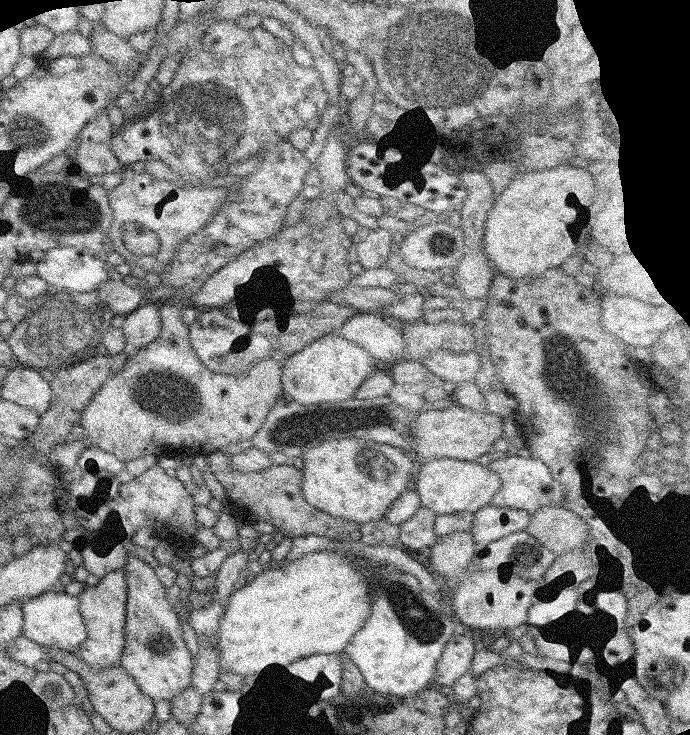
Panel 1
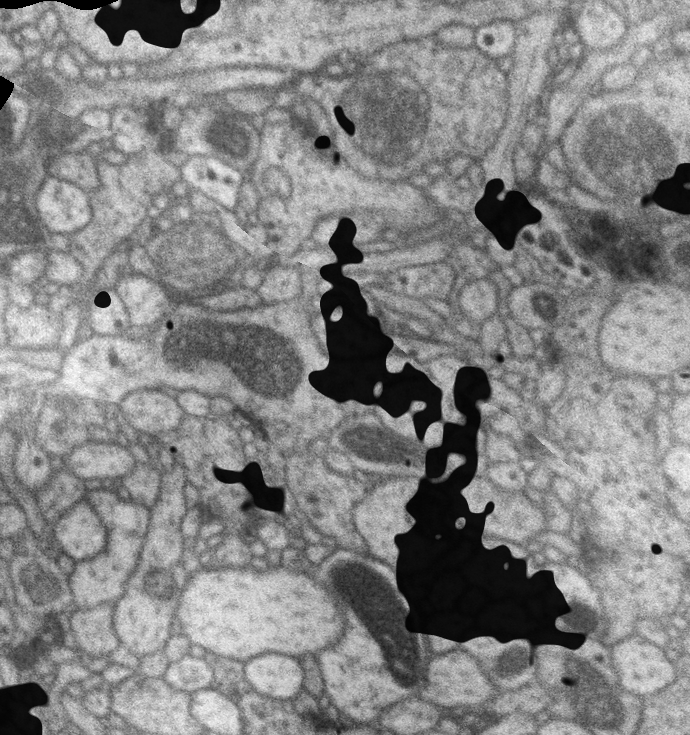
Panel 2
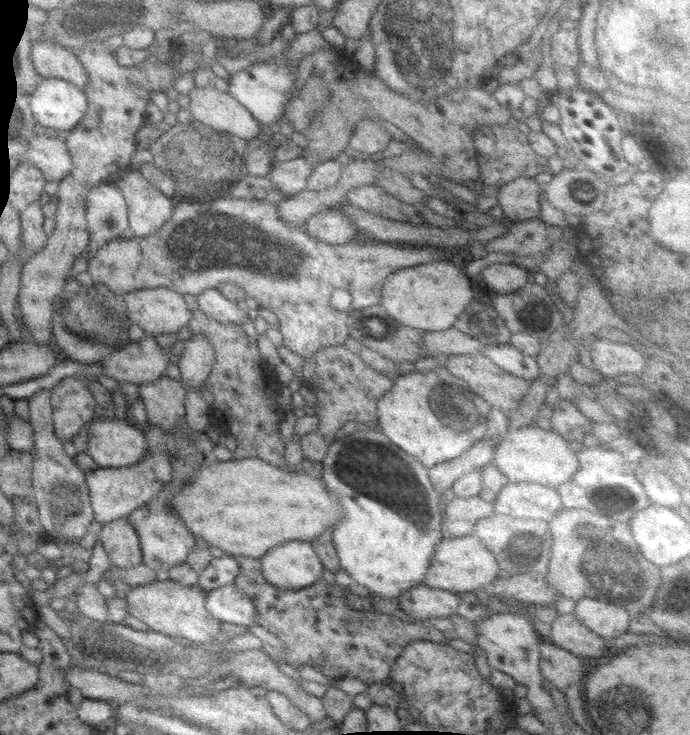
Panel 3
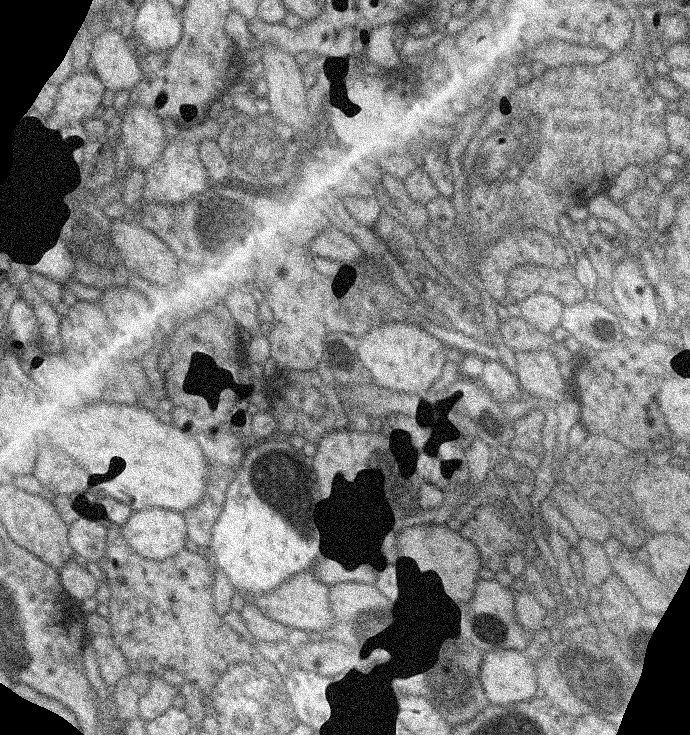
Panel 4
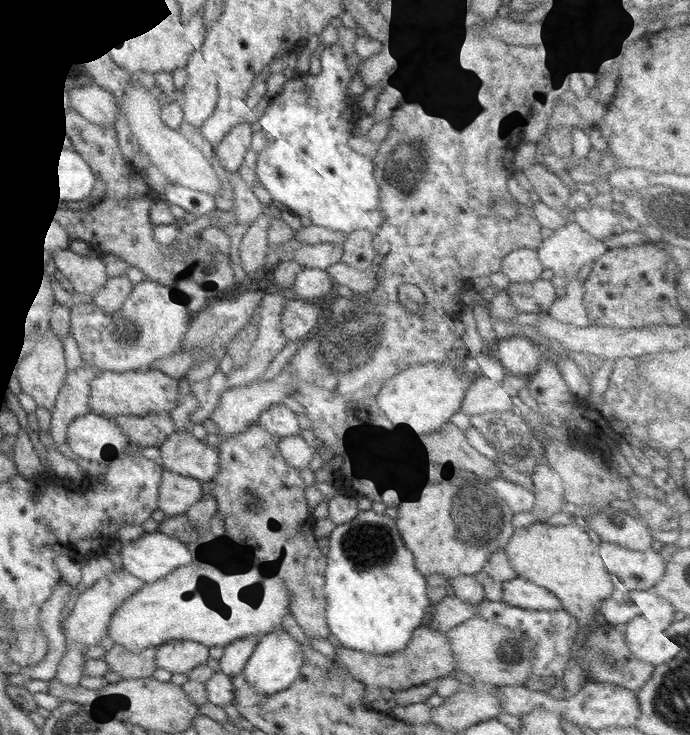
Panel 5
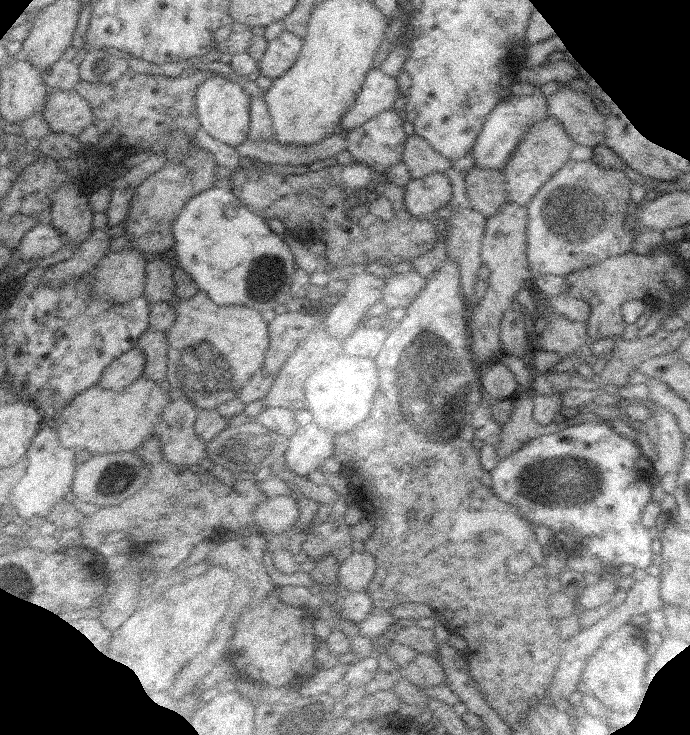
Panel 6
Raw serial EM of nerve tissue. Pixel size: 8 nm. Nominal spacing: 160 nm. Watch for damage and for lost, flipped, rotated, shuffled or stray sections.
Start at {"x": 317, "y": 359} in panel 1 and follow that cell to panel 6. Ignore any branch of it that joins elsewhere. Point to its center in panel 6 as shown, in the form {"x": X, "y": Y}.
{"x": 337, "y": 394}

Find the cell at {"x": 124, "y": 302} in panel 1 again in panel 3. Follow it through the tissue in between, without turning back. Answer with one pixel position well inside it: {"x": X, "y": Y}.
{"x": 215, "y": 110}

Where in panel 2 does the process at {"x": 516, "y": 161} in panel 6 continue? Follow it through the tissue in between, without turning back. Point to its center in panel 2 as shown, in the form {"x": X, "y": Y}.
{"x": 154, "y": 412}

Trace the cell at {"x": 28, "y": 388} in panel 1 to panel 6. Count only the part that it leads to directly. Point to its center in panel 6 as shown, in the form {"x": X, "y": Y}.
{"x": 577, "y": 217}

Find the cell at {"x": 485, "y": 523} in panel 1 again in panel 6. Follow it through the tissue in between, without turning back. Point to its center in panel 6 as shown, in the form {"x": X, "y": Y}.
{"x": 124, "y": 370}

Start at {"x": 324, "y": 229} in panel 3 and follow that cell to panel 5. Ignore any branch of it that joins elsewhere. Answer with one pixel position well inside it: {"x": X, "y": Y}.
{"x": 299, "y": 319}

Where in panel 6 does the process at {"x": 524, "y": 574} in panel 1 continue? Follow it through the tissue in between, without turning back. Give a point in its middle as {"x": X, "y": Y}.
{"x": 119, "y": 277}

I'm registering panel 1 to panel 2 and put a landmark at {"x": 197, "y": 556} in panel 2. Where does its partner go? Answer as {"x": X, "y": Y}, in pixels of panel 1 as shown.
{"x": 183, "y": 605}

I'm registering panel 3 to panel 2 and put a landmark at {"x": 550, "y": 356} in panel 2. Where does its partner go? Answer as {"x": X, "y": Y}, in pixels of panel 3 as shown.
{"x": 597, "y": 252}

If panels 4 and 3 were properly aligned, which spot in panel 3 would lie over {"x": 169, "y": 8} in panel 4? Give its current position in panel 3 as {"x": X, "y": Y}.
{"x": 58, "y": 75}

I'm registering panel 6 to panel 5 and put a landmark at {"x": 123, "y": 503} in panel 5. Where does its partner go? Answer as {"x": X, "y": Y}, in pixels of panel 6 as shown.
{"x": 441, "y": 107}

